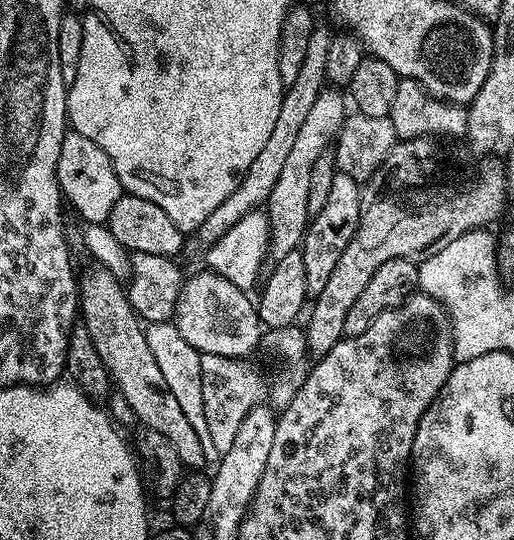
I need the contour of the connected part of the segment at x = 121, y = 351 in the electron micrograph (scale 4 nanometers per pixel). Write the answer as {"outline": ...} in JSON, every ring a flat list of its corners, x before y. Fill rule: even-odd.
{"outline":[[92,264,89,267,78,278,78,310,82,315,82,323,93,337,98,355,111,375,115,389,126,400,126,404,130,404,133,419,139,425,154,428,154,432,162,432,162,436,170,440,174,452,178,452,181,467,192,472,203,471,206,448,202,440,198,440,198,432,190,428,190,420,186,420,174,392,170,392,166,379,162,377,162,371,150,353,150,344,146,344,142,319,129,304,121,279,101,266]]}

